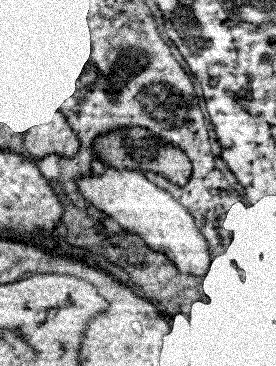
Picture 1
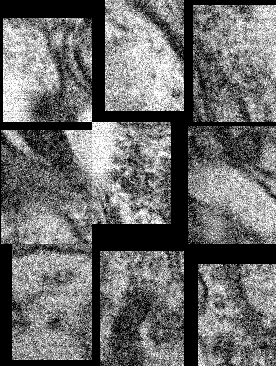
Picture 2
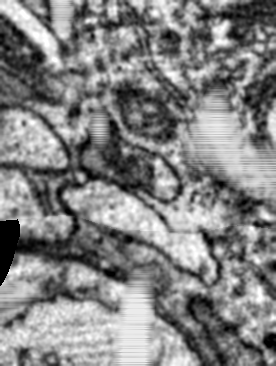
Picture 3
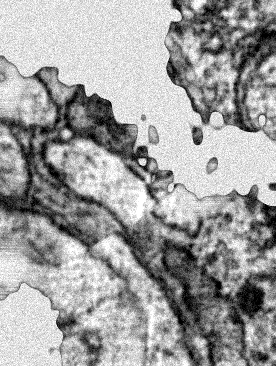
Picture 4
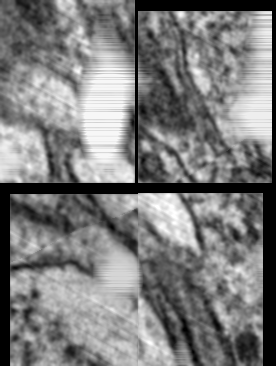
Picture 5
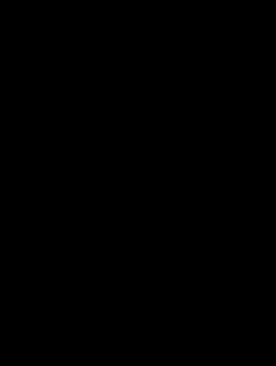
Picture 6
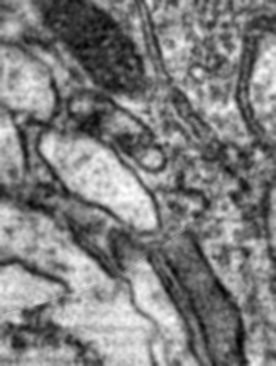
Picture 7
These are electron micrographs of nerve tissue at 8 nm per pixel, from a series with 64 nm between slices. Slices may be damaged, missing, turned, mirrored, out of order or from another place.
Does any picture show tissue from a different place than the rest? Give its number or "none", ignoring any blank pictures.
none

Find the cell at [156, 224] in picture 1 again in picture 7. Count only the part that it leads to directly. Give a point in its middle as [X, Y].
[92, 169]

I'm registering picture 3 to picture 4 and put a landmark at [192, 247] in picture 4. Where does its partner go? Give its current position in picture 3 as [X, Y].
[210, 289]

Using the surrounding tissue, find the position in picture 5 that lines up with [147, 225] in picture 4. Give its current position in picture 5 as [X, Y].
[151, 253]

